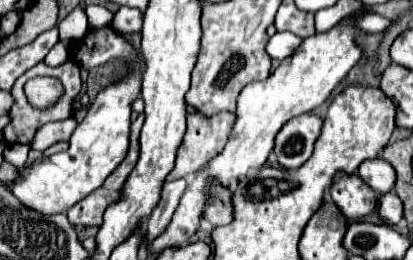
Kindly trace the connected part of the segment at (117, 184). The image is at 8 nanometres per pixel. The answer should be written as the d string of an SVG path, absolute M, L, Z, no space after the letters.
M140 113L137 120L131 124L129 152L125 156L125 160L107 178L107 182L103 182L101 188L83 198L83 202L79 202L79 206L73 206L71 210L67 210L67 218L73 226L79 226L79 224L81 226L99 226L103 220L105 208L111 202L115 202L115 198L119 198L119 190L121 190L123 182L127 180L129 172L133 170L133 166L139 158L139 132L141 132L144 118L144 113Z

